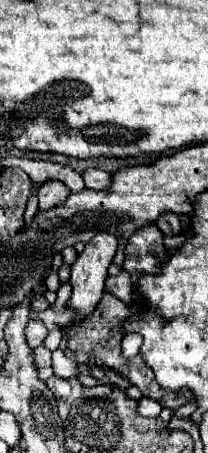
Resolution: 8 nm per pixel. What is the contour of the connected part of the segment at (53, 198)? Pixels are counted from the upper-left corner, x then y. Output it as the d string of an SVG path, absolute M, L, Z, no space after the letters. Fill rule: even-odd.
M48 180L38 188L38 198L40 198L40 210L44 208L54 208L60 202L64 202L70 196L70 190L60 182L60 180Z

